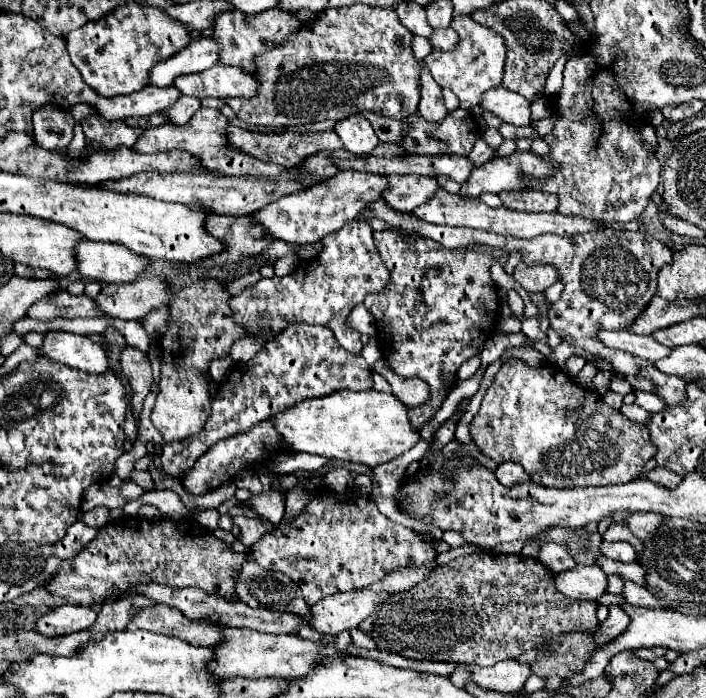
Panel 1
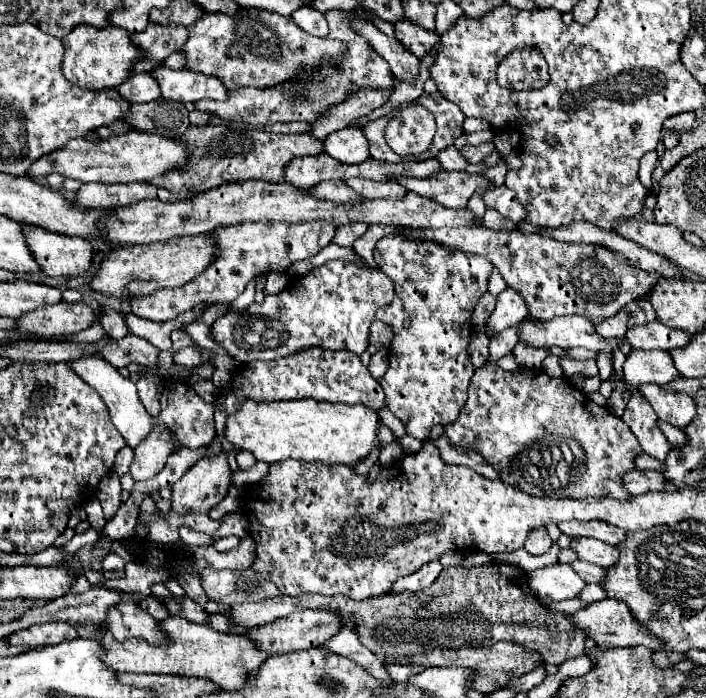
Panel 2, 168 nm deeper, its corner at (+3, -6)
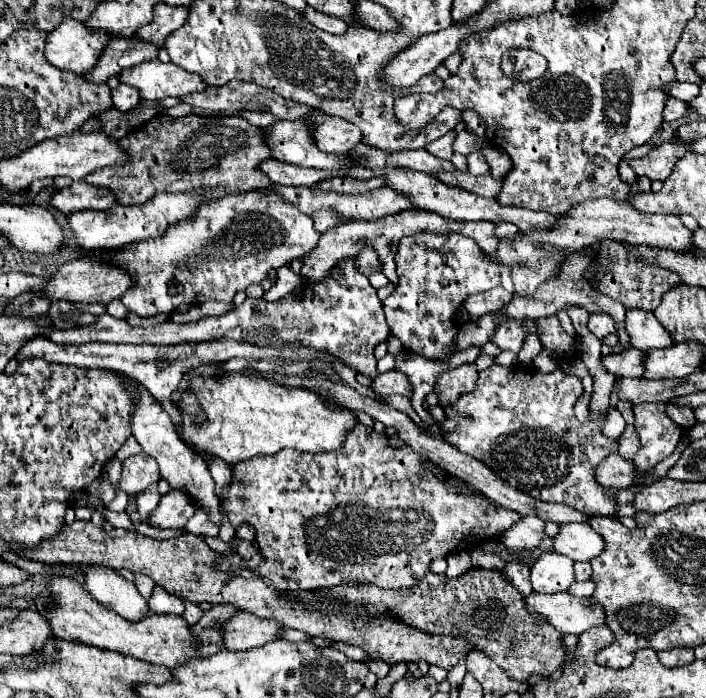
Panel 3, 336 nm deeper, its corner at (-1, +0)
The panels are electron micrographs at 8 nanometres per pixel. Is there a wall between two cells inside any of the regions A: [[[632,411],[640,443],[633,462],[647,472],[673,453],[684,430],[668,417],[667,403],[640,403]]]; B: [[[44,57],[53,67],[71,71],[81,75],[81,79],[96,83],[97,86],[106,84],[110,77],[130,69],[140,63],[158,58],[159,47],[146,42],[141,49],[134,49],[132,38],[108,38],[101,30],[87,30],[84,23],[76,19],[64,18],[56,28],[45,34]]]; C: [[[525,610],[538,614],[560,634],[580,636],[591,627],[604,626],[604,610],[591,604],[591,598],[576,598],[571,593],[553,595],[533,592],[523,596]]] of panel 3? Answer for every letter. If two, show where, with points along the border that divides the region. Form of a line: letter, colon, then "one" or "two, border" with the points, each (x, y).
A: one
B: two, border (109, 38), (96, 57), (91, 69), (81, 75)
C: one

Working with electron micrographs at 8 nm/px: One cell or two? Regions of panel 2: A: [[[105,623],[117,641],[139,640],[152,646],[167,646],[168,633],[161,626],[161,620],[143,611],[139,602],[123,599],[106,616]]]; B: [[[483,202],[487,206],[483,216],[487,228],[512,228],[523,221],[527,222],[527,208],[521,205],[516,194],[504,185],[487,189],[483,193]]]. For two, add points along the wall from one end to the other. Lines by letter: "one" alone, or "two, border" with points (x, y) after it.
A: one
B: two, border (487, 207), (493, 208), (514, 225)

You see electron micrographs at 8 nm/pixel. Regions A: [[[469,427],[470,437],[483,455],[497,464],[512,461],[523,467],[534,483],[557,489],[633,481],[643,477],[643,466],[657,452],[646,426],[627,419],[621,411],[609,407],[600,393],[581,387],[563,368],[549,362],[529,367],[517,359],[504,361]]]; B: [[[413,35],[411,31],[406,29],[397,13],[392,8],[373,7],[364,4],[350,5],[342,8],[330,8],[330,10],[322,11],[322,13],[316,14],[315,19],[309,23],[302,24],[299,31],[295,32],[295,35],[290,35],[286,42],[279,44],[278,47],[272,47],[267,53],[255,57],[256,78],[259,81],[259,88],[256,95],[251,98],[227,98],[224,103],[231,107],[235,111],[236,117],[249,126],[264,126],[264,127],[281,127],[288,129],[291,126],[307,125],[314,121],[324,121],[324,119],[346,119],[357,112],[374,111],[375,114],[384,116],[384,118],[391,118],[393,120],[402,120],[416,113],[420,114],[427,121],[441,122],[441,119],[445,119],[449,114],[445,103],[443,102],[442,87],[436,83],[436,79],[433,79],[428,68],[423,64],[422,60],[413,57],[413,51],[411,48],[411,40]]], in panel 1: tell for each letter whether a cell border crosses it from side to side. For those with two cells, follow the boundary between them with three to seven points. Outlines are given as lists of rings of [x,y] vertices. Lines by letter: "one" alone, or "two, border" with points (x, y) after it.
A: one
B: two, border (422, 63), (418, 75), (418, 110)

